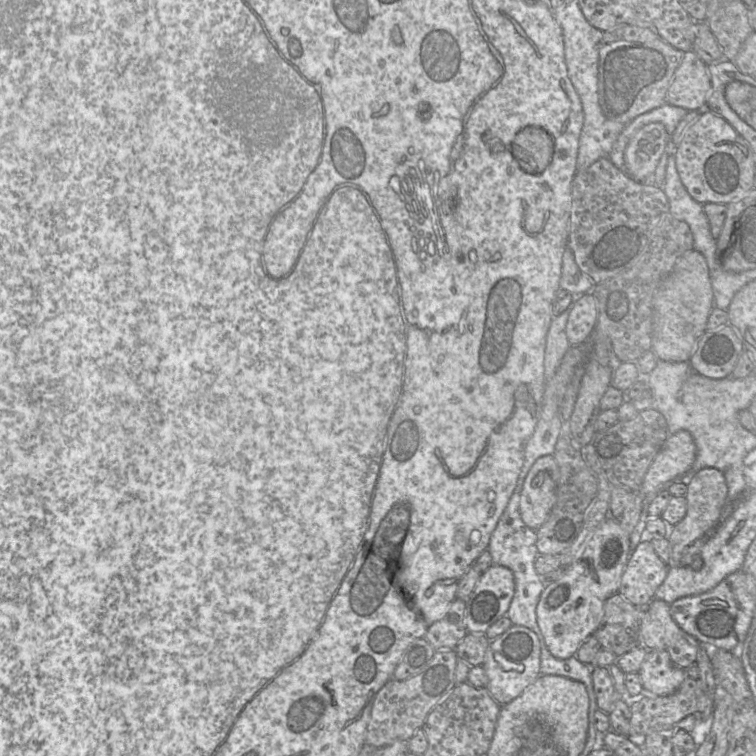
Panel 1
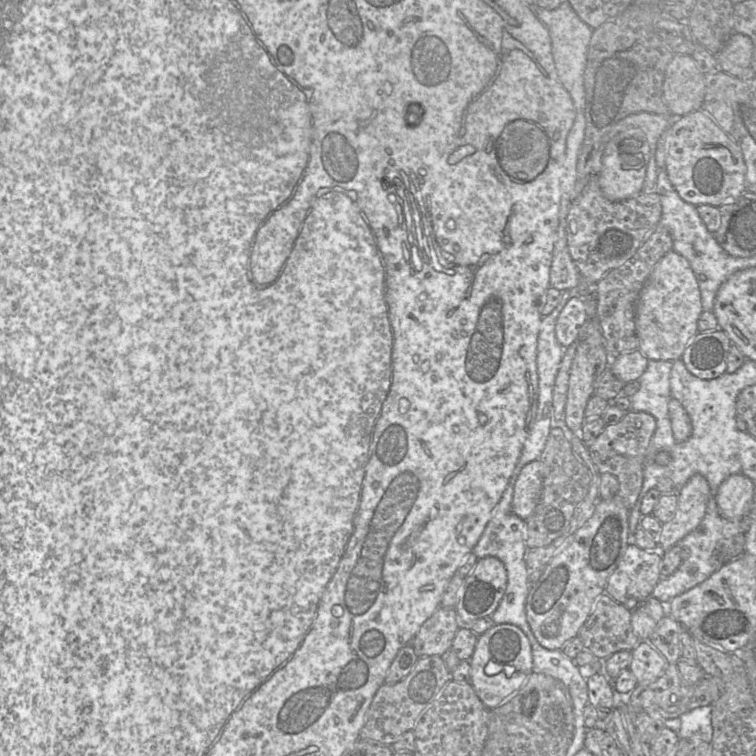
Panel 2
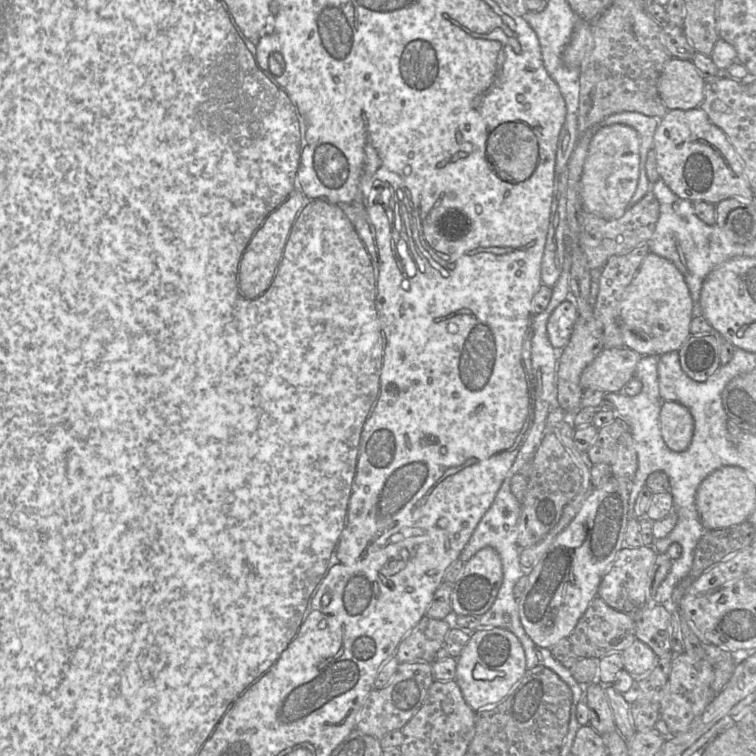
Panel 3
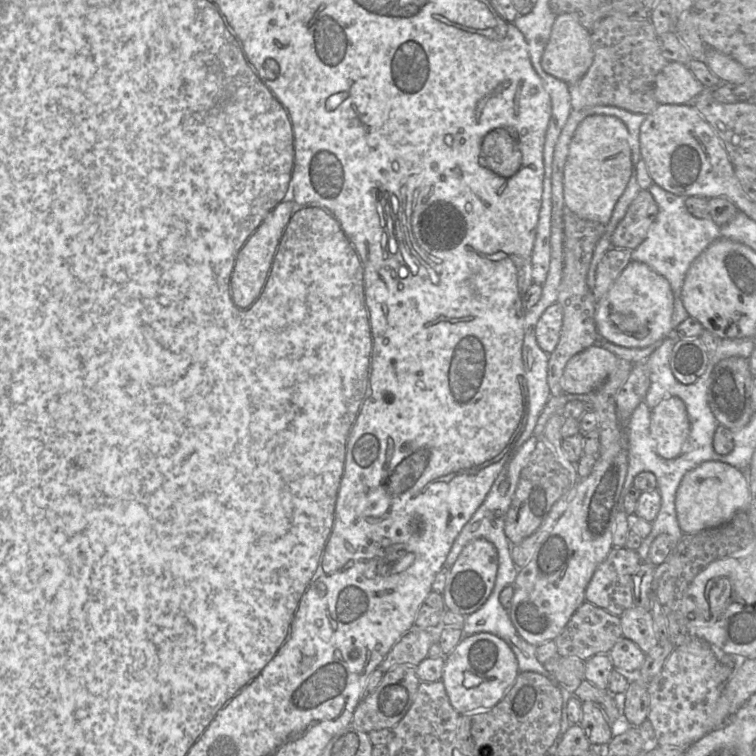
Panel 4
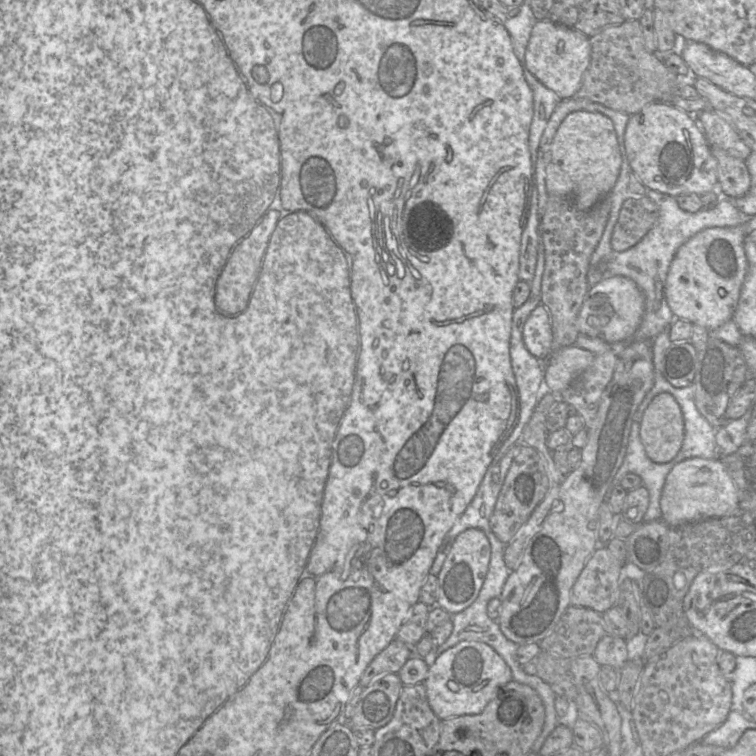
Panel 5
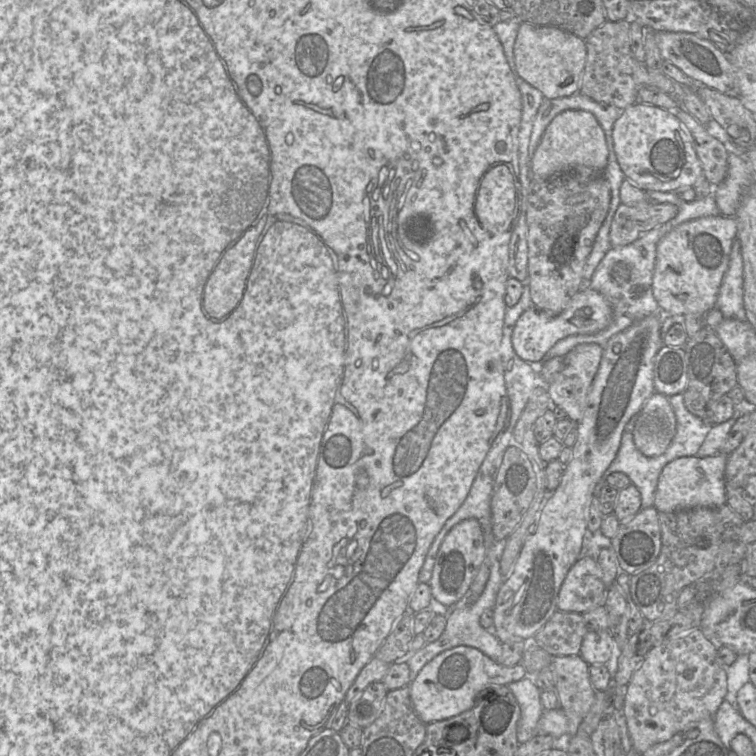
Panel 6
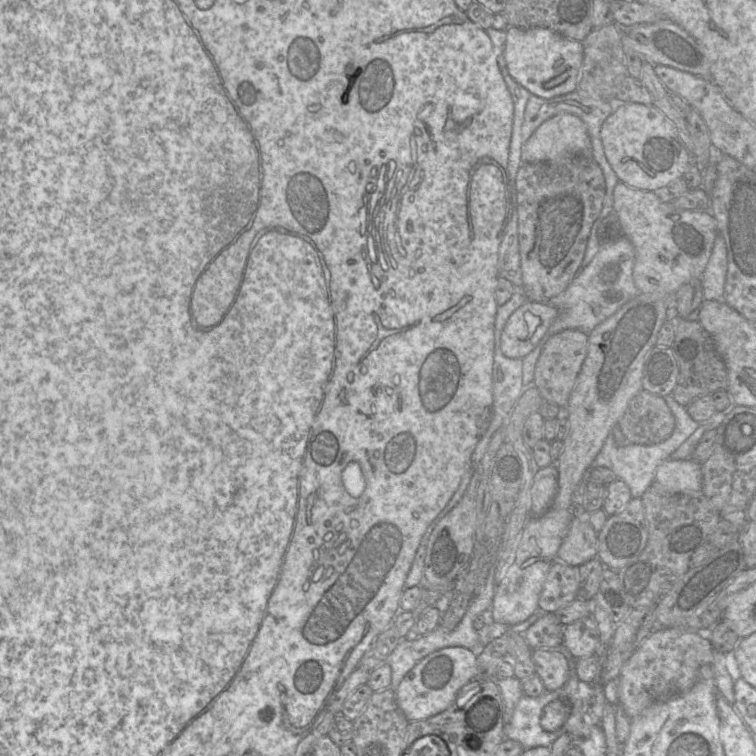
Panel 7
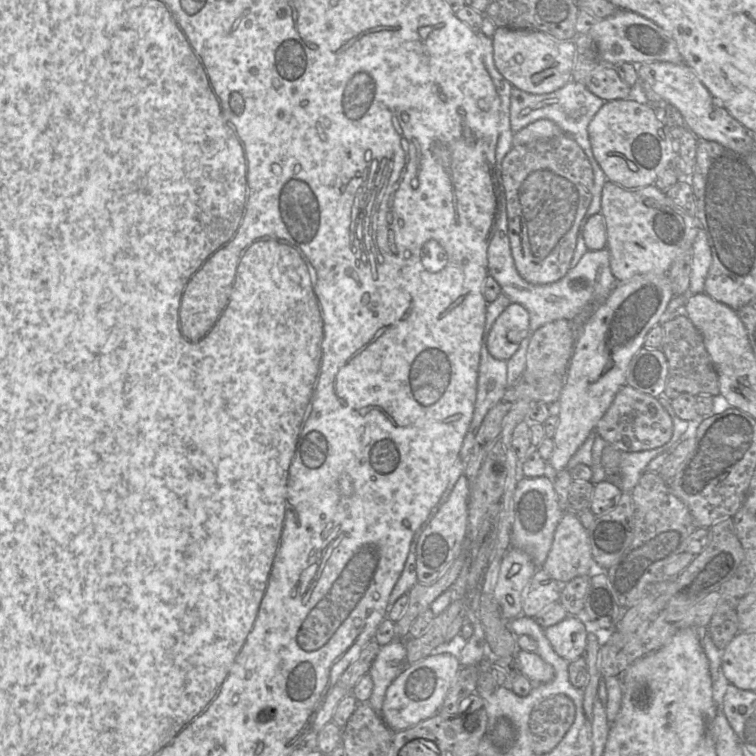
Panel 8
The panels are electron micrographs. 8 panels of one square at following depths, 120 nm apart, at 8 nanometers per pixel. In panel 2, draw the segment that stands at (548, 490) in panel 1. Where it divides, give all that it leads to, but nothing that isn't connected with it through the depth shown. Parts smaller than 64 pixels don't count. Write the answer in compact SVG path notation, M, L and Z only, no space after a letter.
M539 460L525 465L514 485L512 509L523 520L534 512L542 491L543 465Z

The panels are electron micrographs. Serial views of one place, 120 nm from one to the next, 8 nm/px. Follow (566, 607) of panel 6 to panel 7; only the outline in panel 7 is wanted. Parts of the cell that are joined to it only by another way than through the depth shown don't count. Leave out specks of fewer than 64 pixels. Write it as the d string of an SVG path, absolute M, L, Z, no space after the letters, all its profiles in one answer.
M555 561L546 576L538 606L542 613L554 613L577 599L579 567Z

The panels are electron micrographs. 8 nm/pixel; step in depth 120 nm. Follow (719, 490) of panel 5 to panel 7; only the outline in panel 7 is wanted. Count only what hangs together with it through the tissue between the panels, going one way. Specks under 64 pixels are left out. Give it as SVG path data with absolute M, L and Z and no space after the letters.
M668 459L658 466L654 480L669 493L702 493L702 469L692 459Z

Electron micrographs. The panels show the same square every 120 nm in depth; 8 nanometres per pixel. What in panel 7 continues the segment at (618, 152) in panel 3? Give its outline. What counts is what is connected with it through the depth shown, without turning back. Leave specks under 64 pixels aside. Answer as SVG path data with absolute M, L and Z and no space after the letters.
M569 113L544 121L523 143L522 163L564 163L571 158L591 154L591 140L585 123Z

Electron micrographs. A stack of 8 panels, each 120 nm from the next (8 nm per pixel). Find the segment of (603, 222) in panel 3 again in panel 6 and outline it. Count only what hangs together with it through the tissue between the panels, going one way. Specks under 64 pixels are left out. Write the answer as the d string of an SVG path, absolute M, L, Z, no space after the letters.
M648 200L633 206L620 204L610 229L611 247L628 245L651 229L674 218L677 206L671 203L654 203Z

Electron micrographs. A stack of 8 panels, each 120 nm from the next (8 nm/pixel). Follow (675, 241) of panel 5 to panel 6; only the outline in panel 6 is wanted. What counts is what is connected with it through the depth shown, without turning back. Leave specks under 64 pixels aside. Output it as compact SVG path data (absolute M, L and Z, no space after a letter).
M645 191L647 200L654 203L671 203L677 206L676 216L669 221L651 229L632 243L621 246L611 247L595 269L592 278L588 283L584 282L584 287L589 287L601 295L610 303L613 316L607 328L594 334L589 335L571 335L559 340L545 355L542 362L555 356L564 357L569 351L577 345L596 343L605 346L607 341L615 334L631 326L634 322L639 321L649 315L659 314L661 312L652 293L652 278L656 259L656 247L658 242L668 232L676 226L690 220L707 216L720 215L716 205L713 192L703 199L695 199L686 202L679 199L672 192Z

